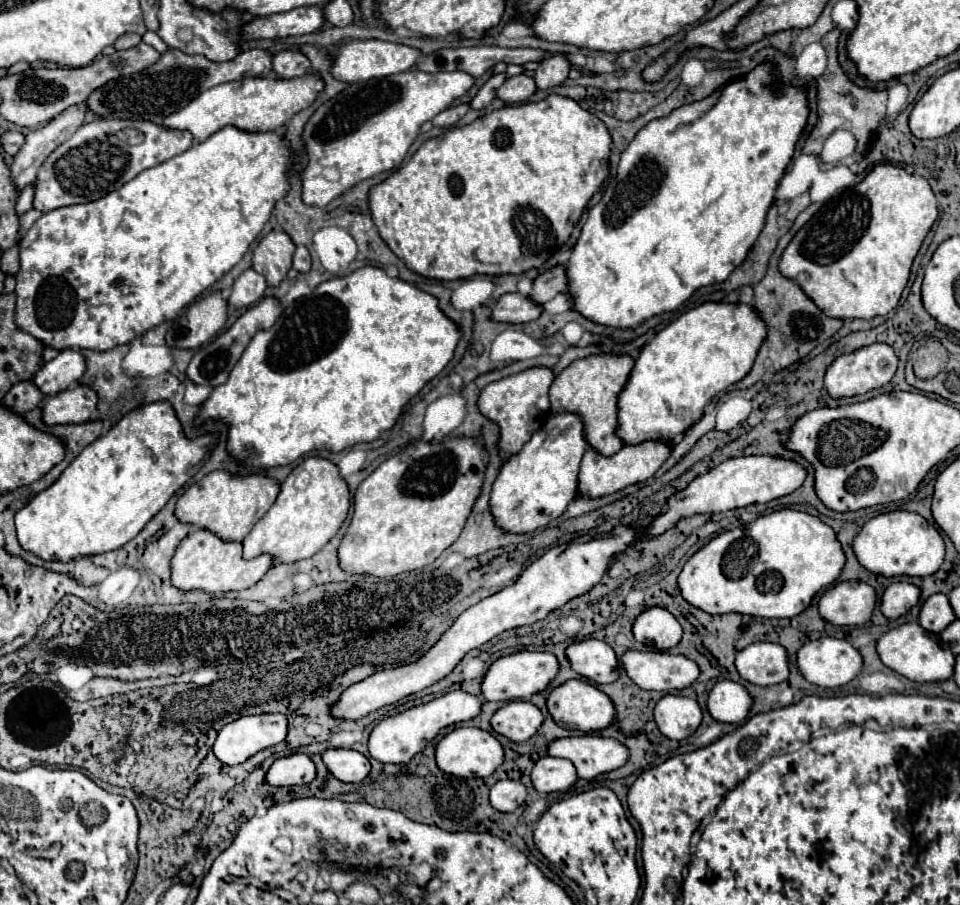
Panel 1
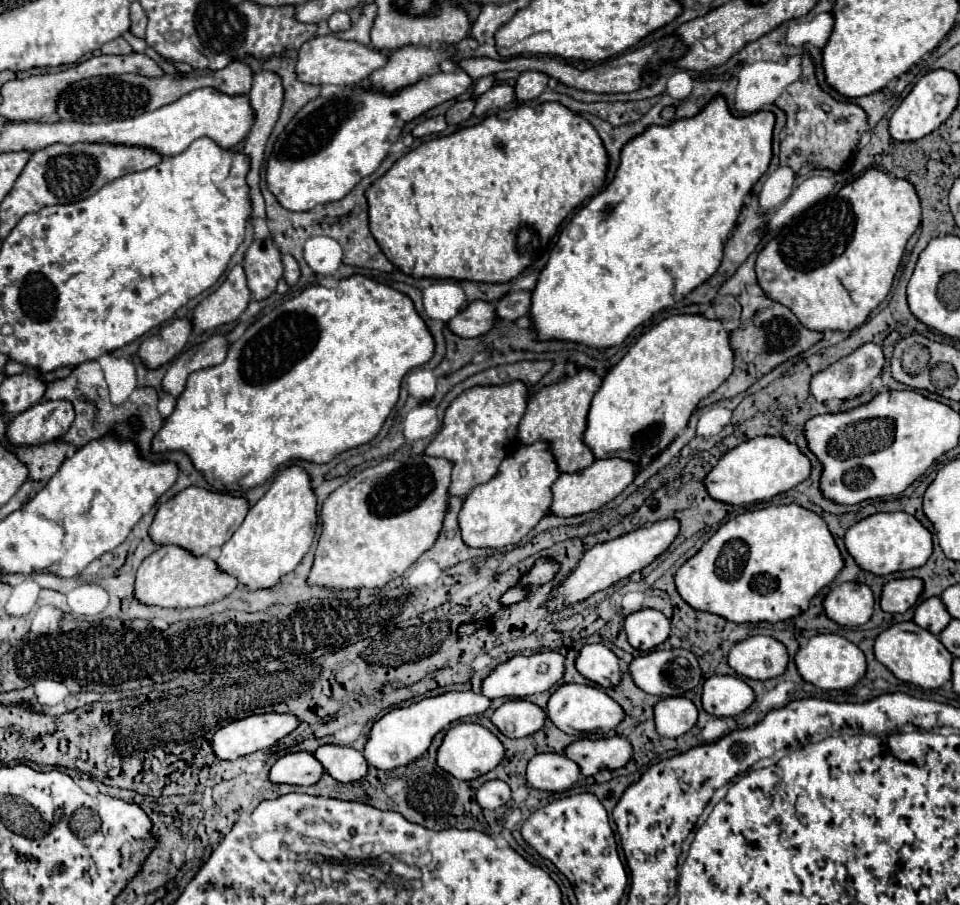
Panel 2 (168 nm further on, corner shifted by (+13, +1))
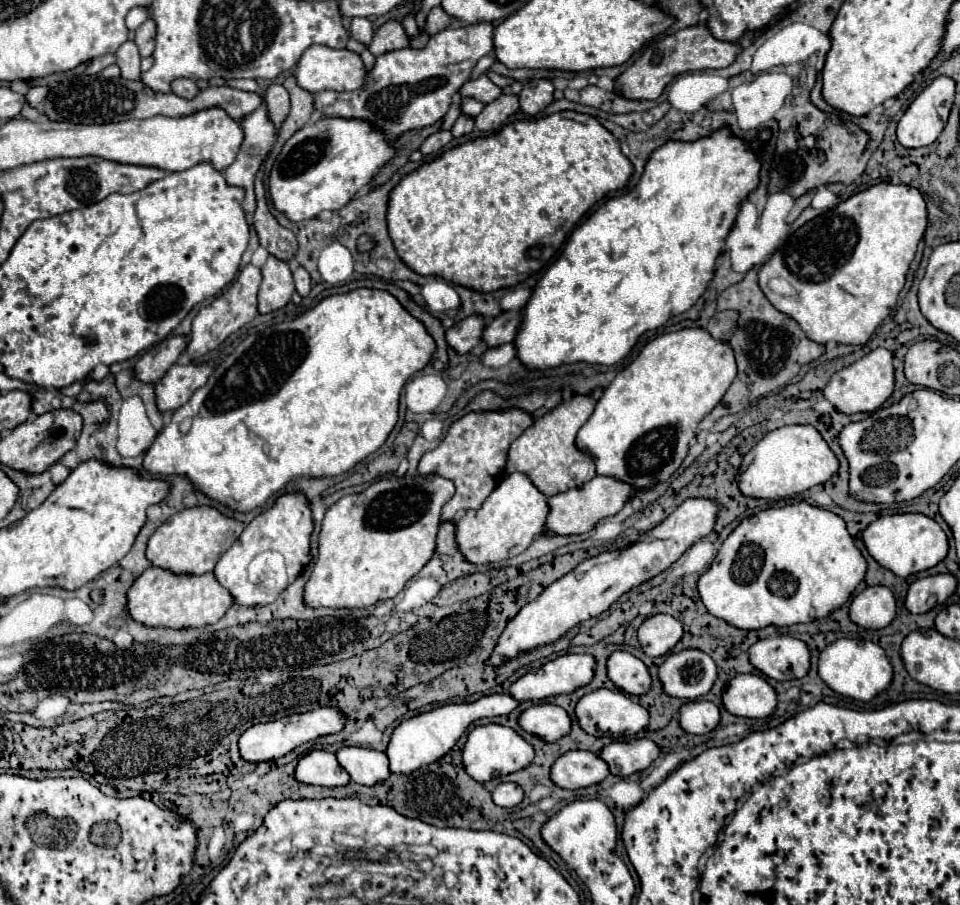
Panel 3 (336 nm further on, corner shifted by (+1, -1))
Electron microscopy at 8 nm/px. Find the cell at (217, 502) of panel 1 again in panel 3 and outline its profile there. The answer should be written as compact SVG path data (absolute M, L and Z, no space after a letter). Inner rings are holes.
M195 506L173 514L149 538L147 556L153 566L173 570L177 574L205 574L211 572L217 560L241 536L245 524L221 514L213 506Z

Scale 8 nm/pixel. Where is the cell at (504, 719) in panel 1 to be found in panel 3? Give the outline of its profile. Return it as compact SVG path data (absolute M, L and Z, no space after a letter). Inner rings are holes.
M535 704L521 712L519 726L525 732L543 738L545 742L555 742L569 734L571 720L567 712L557 704Z

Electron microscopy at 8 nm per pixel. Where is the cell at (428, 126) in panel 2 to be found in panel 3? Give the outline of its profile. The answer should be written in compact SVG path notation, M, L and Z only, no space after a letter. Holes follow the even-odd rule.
M439 130L439 132L435 132L435 134L431 134L429 138L425 138L425 142L421 144L421 154L423 156L427 156L427 154L435 154L435 152L439 152L445 144L449 144L453 140L453 134L451 134L451 130Z

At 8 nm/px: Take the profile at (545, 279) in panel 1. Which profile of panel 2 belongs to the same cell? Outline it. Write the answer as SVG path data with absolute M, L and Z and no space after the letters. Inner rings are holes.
M517 292L517 294L507 294L505 298L499 300L495 308L495 318L499 322L515 322L517 318L525 316L531 306L531 292Z

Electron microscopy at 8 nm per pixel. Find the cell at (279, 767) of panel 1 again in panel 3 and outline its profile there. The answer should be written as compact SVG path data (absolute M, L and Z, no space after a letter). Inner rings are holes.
M313 750L305 754L297 768L295 768L295 780L301 784L317 784L317 786L345 786L349 784L349 774L339 766L335 754L325 750Z

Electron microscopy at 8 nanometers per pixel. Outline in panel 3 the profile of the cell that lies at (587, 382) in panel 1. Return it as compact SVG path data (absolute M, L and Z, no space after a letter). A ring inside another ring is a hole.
M575 394L571 400L555 406L541 418L537 418L509 448L509 464L507 472L525 472L545 496L555 496L557 492L565 492L569 488L577 488L589 482L595 472L595 462L589 454L581 452L575 446L575 438L579 428L589 420L595 410L597 400L593 394Z

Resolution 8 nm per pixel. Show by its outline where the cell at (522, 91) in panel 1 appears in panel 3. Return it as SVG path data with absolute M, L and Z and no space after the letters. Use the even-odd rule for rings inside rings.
M501 94L497 100L489 102L479 116L475 116L475 126L483 132L495 132L519 110L519 98L511 94Z

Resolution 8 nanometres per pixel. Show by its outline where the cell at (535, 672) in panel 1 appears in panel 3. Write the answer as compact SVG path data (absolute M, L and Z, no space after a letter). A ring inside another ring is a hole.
M563 654L537 670L529 670L509 686L515 700L543 700L557 694L571 694L593 678L595 660L589 654Z

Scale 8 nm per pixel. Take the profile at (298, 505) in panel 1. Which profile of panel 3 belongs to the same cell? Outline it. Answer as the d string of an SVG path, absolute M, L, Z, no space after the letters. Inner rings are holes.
M297 490L297 492L285 492L281 494L275 504L261 512L251 524L245 526L243 534L239 536L237 544L233 544L217 562L215 566L215 576L219 580L221 586L225 586L231 596L235 598L237 604L245 604L245 606L265 606L271 604L305 568L305 564L309 564L311 560L311 534L313 534L313 514L309 508L309 500L305 496L305 492ZM265 550L275 550L279 554L283 554L285 564L277 566L275 574L269 576L261 576L257 582L249 580L249 562L265 552Z

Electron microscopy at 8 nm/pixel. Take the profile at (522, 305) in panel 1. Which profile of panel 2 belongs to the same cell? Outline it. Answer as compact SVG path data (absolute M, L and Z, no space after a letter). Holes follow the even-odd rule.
M477 300L461 310L453 320L449 320L447 326L459 338L477 338L493 328L495 322L495 308L489 302Z

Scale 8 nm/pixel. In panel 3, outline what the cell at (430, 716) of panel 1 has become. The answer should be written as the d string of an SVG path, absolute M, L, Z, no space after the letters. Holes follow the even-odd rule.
M489 694L489 696L481 696L475 702L461 702L461 704L445 704L439 708L433 708L429 712L421 712L417 716L411 716L407 720L403 720L391 734L389 746L385 750L387 758L389 758L389 768L391 772L413 772L425 764L431 764L433 760L439 760L441 756L445 756L445 752L449 752L449 748L455 746L455 742L459 740L459 736L469 728L469 724L473 724L479 718L491 718L491 716L503 716L509 714L511 710L517 708L517 700L513 700L509 694Z

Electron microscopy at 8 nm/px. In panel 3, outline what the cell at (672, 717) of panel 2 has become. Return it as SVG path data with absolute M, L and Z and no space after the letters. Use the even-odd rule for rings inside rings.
M687 702L679 710L679 724L689 734L707 734L719 724L719 708L713 702Z

